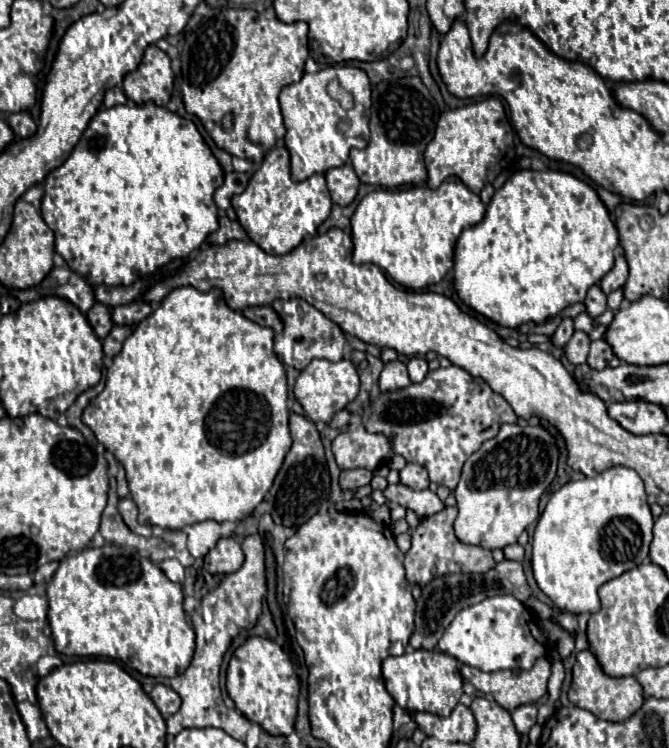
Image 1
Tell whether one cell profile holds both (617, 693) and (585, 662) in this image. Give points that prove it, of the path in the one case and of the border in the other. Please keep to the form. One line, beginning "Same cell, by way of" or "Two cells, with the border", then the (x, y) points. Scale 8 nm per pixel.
Same cell, by way of (601, 681)

